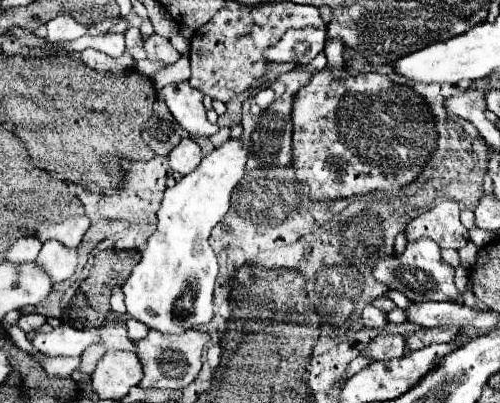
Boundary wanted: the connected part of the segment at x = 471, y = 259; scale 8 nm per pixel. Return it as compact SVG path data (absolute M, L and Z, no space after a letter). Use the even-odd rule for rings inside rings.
M467 243L463 249L459 249L459 257L461 257L461 265L465 267L465 269L469 269L473 263L475 263L475 259L477 259L477 251L479 251L479 247L475 245L475 243Z

